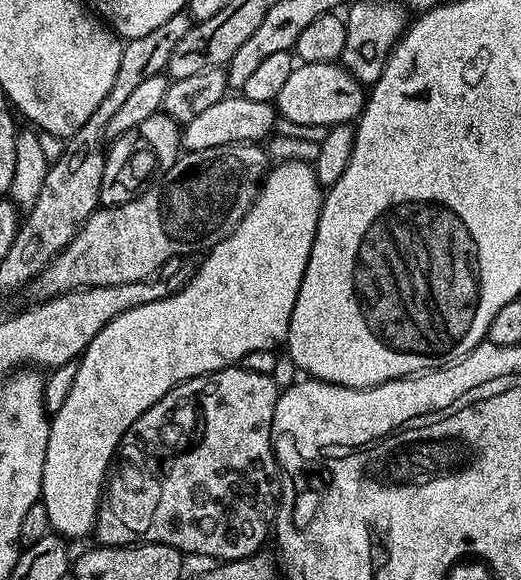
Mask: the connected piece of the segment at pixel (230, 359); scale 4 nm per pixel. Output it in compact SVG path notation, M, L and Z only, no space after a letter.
M293 160L277 163L265 175L260 191L256 194L256 201L248 207L248 213L244 215L242 222L238 222L238 226L225 240L217 240L212 245L210 251L203 257L205 260L201 262L196 277L181 292L173 291L166 298L162 298L158 302L150 302L146 306L134 306L130 310L118 314L109 324L102 326L102 330L98 330L98 334L93 338L91 344L86 346L82 359L78 363L78 374L74 378L74 386L70 390L70 395L67 396L62 410L58 410L51 417L48 426L48 445L46 446L46 462L44 463L40 495L46 506L46 514L52 520L51 531L53 533L65 538L73 538L72 536L84 536L87 532L89 535L95 529L102 493L105 491L106 481L110 475L110 465L118 455L118 449L124 437L124 429L134 426L134 422L138 422L140 415L146 410L150 410L154 406L154 402L163 398L171 388L175 388L183 380L189 380L195 376L205 376L208 372L217 372L235 365L237 362L243 361L244 356L254 350L279 349L279 344L281 347L287 341L294 302L298 298L298 290L302 286L302 274L306 274L306 262L310 262L310 250L314 246L314 234L318 230L321 203L322 185L318 182L315 167L311 163L303 164Z

